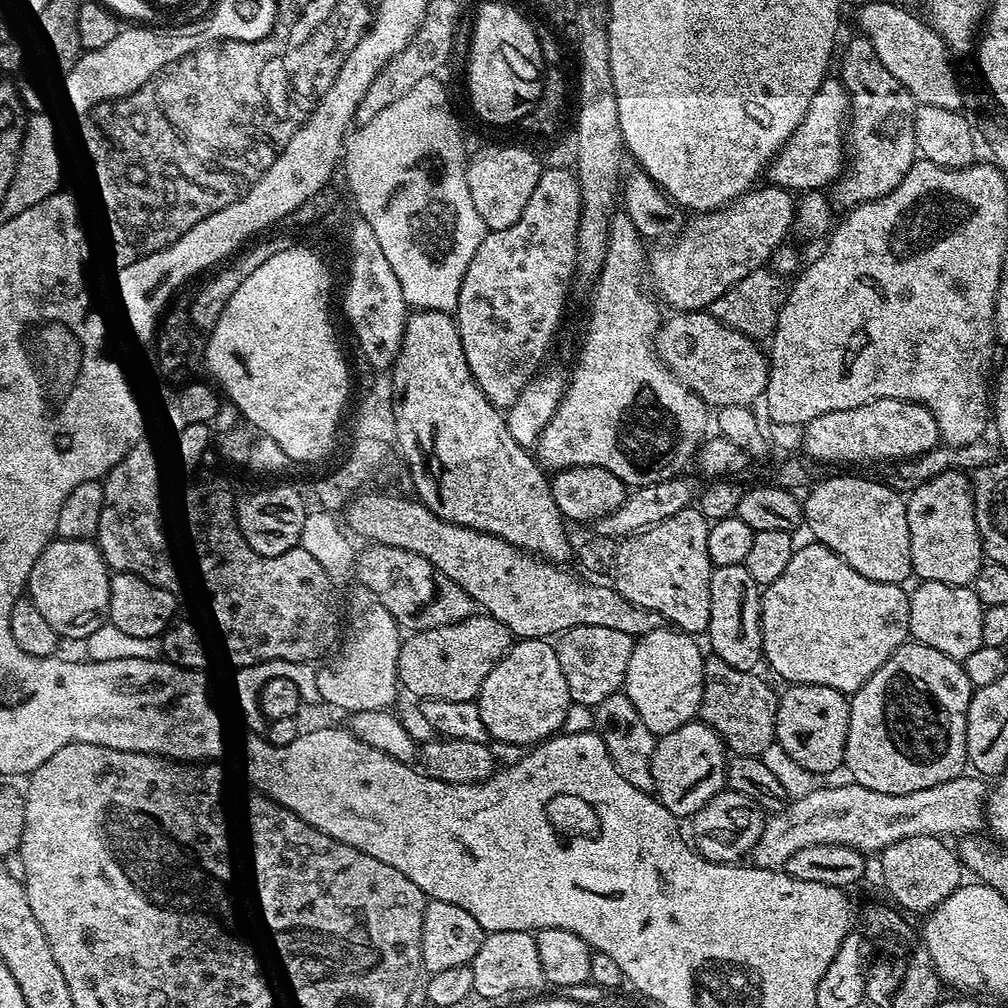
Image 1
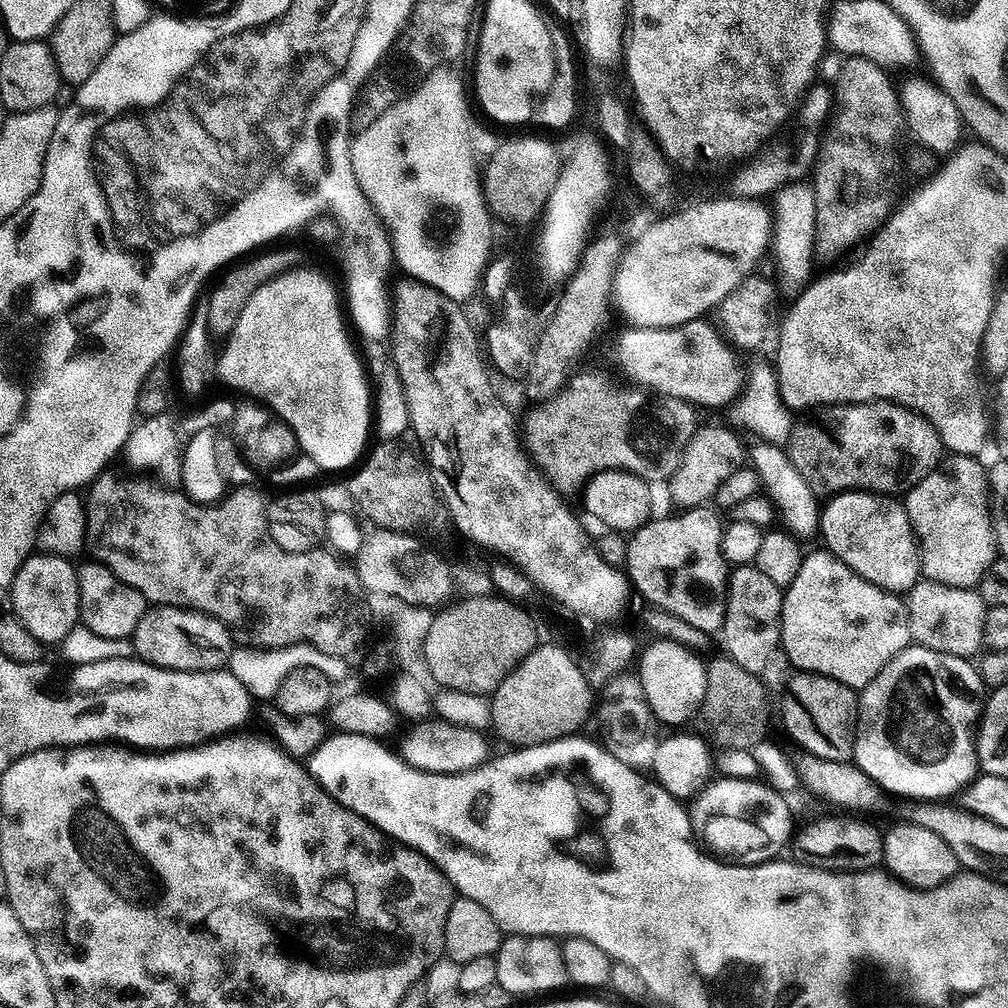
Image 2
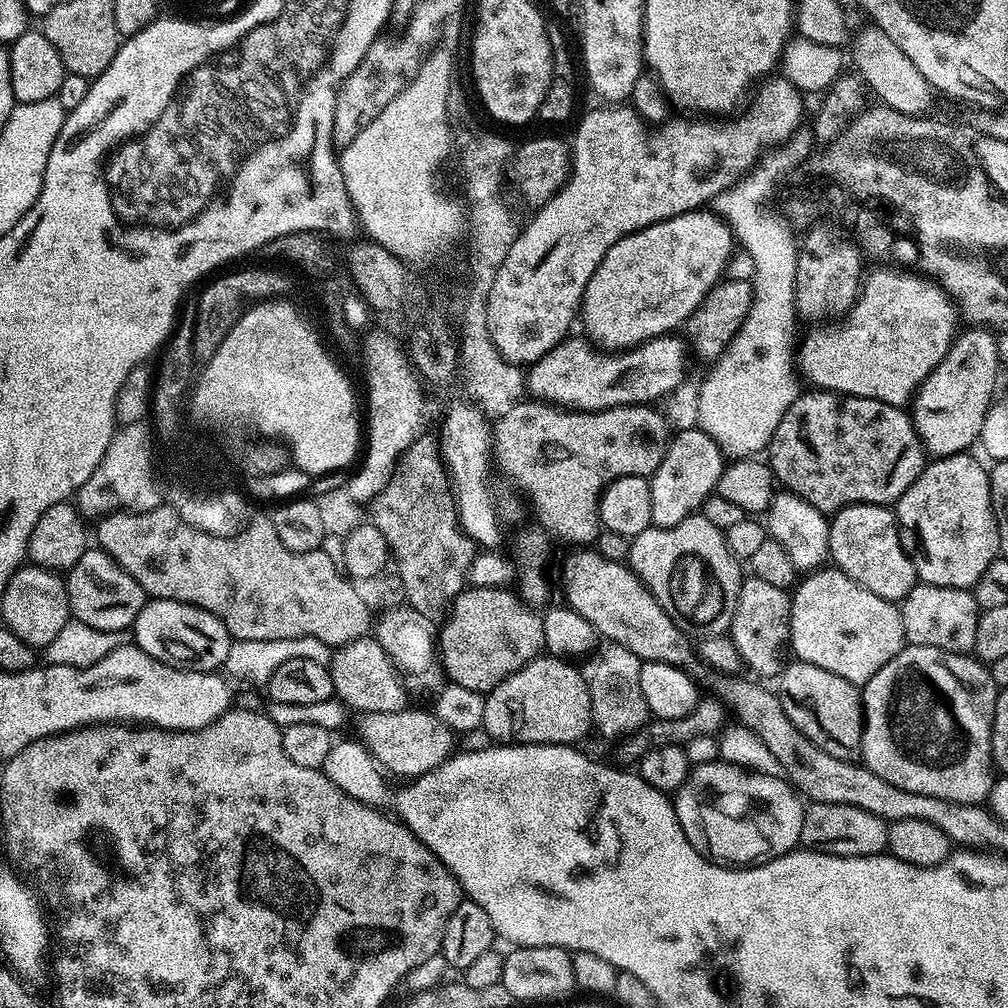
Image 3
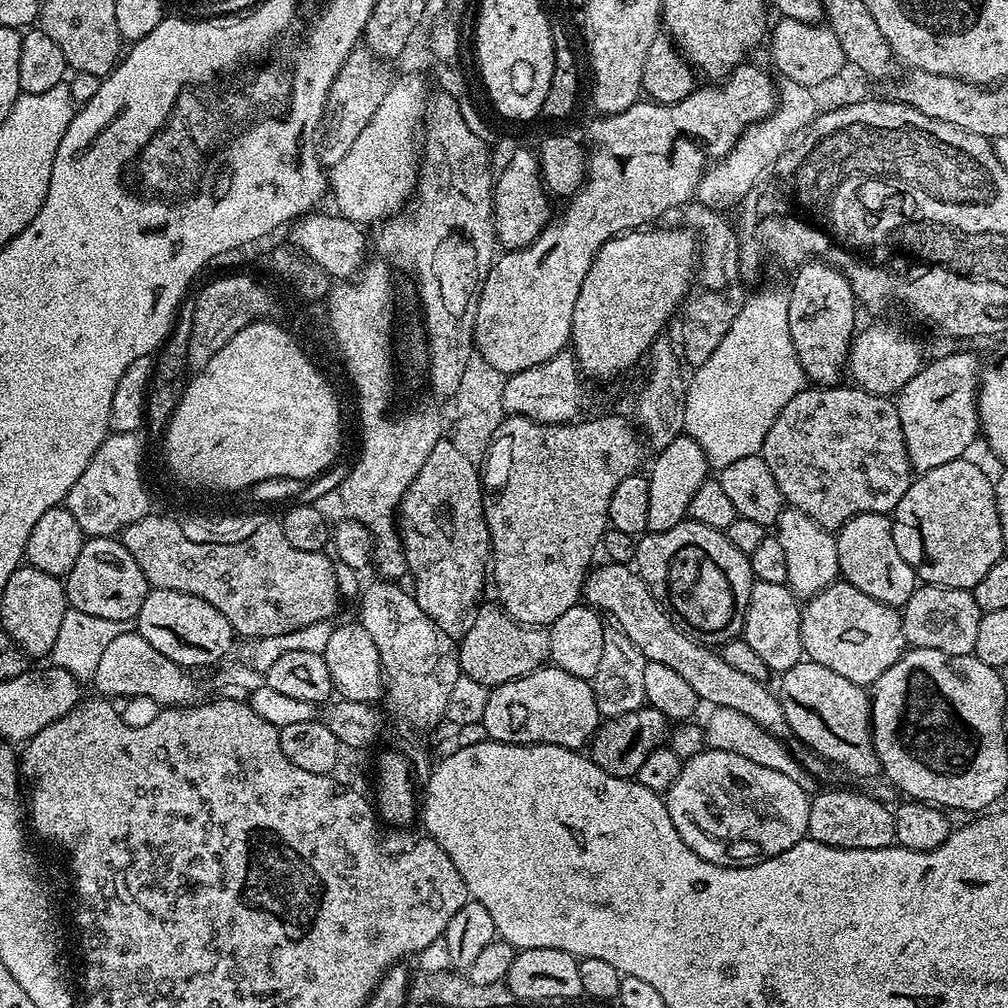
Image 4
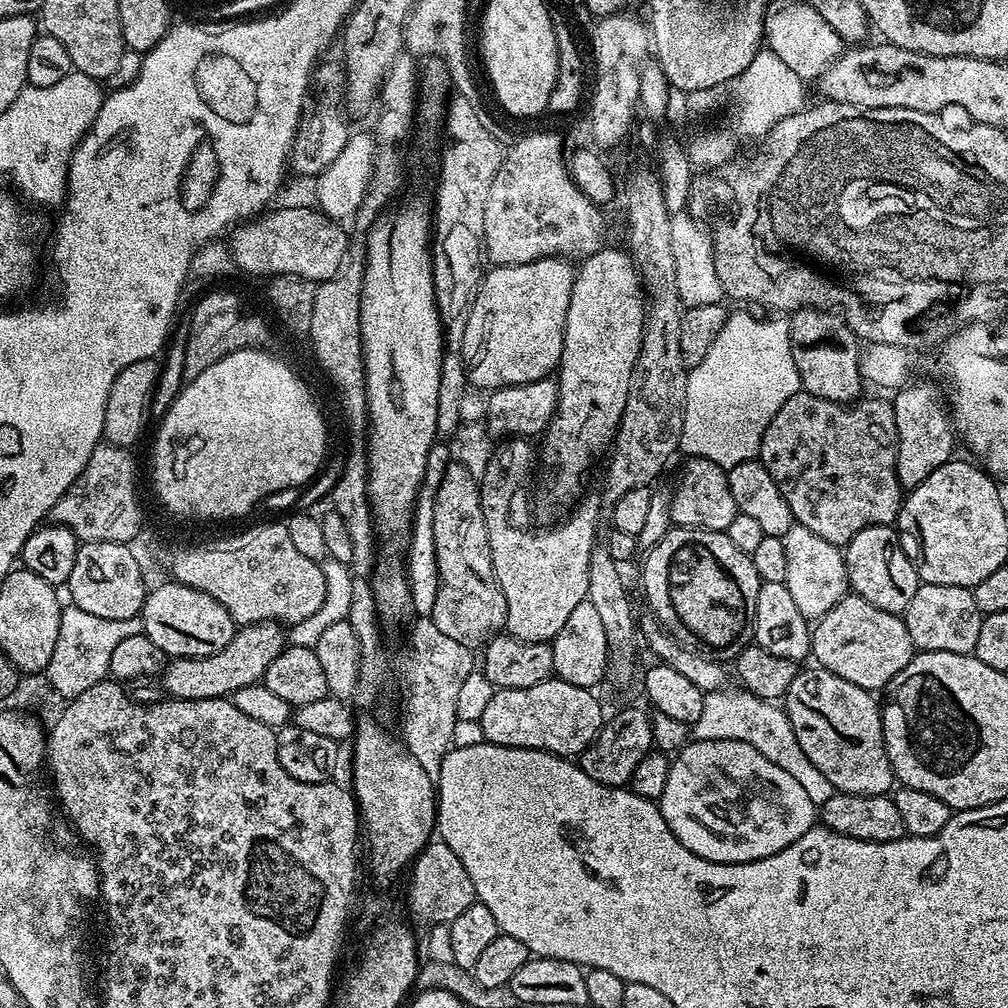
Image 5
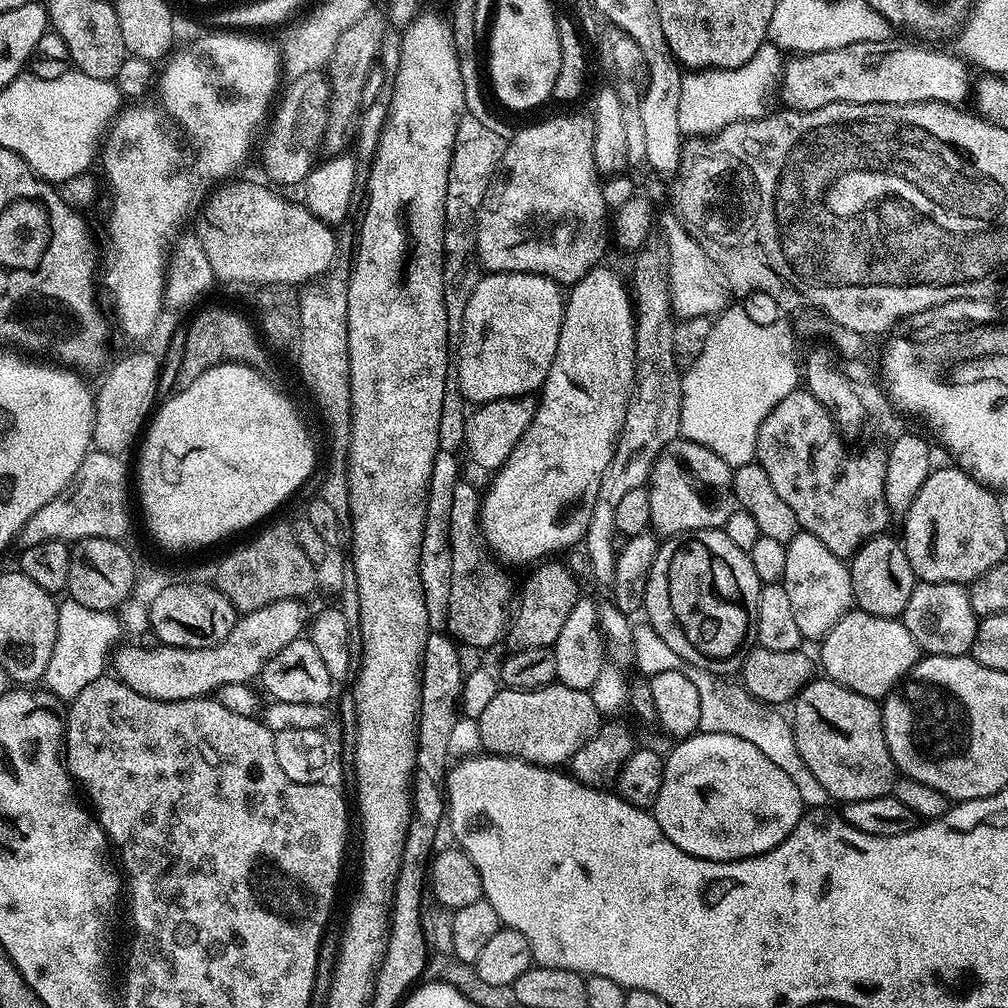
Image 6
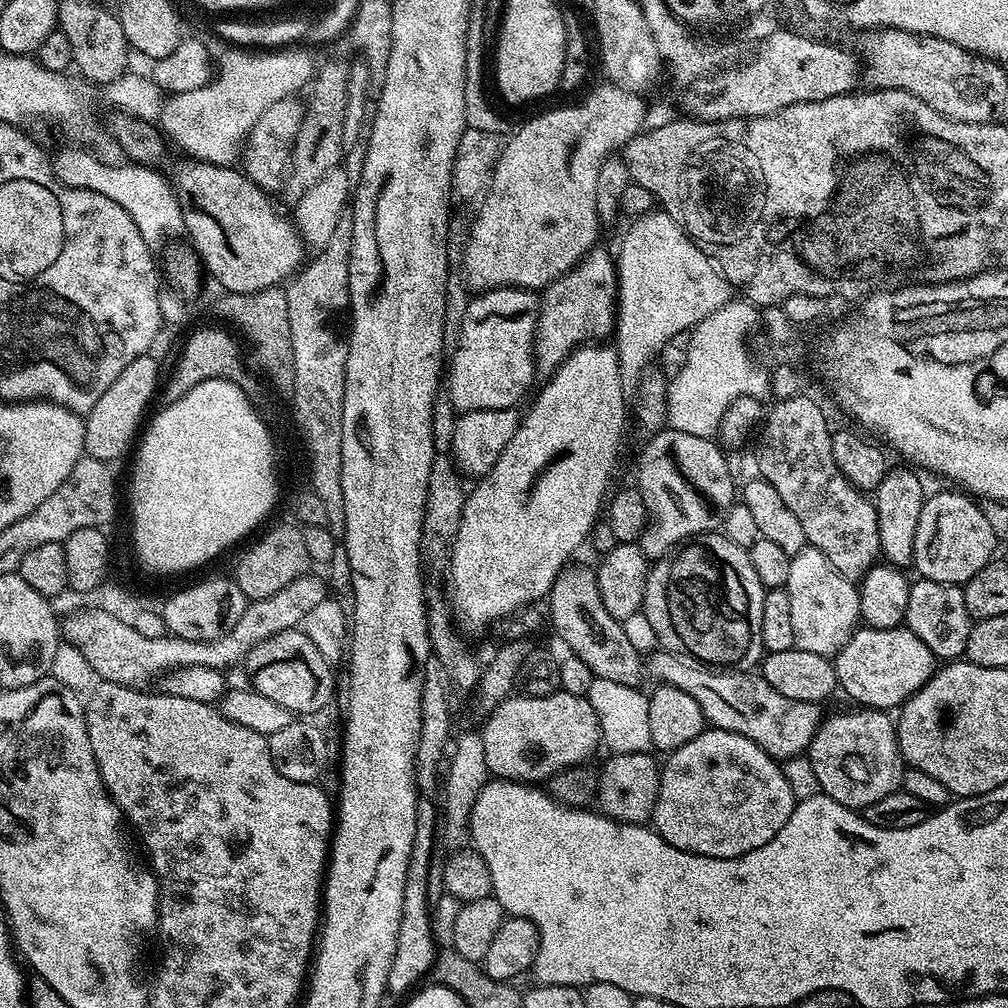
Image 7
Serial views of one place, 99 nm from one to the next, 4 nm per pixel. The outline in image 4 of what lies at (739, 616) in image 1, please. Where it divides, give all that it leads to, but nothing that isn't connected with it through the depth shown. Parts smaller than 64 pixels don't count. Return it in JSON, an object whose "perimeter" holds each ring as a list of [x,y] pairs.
{"perimeter":[[[756,580],[750,590],[750,602],[744,619],[742,638],[768,664],[773,673],[783,674],[800,663],[804,656],[801,601],[787,584]]]}

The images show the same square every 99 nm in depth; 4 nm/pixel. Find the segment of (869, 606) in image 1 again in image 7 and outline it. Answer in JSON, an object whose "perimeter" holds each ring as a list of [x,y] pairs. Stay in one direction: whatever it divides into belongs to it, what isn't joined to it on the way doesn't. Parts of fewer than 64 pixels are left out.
{"perimeter":[[[907,626],[898,628],[869,628],[857,627],[852,637],[842,646],[842,650],[834,657],[836,666],[836,682],[839,691],[845,692],[857,705],[865,708],[879,708],[881,710],[896,710],[915,694],[921,686],[931,678],[938,667],[938,658],[928,649],[922,638],[910,631]]]}

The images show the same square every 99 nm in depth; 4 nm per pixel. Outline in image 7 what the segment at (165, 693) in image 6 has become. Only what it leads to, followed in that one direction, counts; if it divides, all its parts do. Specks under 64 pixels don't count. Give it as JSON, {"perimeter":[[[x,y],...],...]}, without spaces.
{"perimeter":[[[305,574],[294,578],[290,586],[270,594],[270,598],[253,600],[238,618],[234,630],[222,634],[217,640],[183,640],[171,634],[158,638],[146,638],[138,634],[134,624],[127,624],[102,610],[81,607],[73,616],[63,617],[62,636],[85,656],[93,673],[100,680],[109,680],[115,684],[129,686],[148,686],[152,679],[163,677],[176,668],[186,666],[208,666],[229,670],[239,665],[248,651],[258,642],[278,634],[282,630],[303,625],[306,614],[318,602],[329,599],[330,588],[327,588],[318,577]]]}

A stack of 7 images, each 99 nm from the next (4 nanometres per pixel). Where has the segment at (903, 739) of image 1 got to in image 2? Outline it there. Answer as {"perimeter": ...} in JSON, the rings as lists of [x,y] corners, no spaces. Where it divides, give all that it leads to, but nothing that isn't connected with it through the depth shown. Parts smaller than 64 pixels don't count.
{"perimeter":[[[909,646],[903,648],[896,657],[881,670],[872,681],[870,681],[858,696],[858,715],[856,717],[856,741],[852,747],[852,760],[858,767],[868,775],[873,782],[885,793],[896,796],[908,796],[912,802],[940,802],[945,798],[952,798],[952,795],[963,793],[964,789],[976,779],[978,775],[978,761],[976,759],[976,733],[980,722],[980,713],[984,711],[986,689],[980,669],[971,659],[954,654],[942,654],[938,650]]]}

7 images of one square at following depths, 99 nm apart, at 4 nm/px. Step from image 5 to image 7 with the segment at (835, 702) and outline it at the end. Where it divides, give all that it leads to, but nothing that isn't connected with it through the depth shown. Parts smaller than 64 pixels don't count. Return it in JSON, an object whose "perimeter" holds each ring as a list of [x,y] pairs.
{"perimeter":[[[860,706],[855,710],[857,712],[840,712],[837,716],[825,715],[806,757],[814,768],[823,795],[847,808],[863,810],[870,802],[901,791],[906,765],[896,741],[893,717],[879,708]]]}

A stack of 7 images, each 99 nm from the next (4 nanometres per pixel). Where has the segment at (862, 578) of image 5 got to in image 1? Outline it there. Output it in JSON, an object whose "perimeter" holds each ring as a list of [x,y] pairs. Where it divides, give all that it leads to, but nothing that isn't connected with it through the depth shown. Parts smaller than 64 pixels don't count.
{"perimeter":[[[832,476],[811,485],[812,493],[803,497],[804,518],[807,531],[812,531],[811,539],[823,544],[834,554],[838,554],[858,574],[874,582],[903,585],[907,576],[913,575],[910,554],[910,526],[906,522],[908,505],[905,497],[887,483],[867,480],[864,476]]]}

